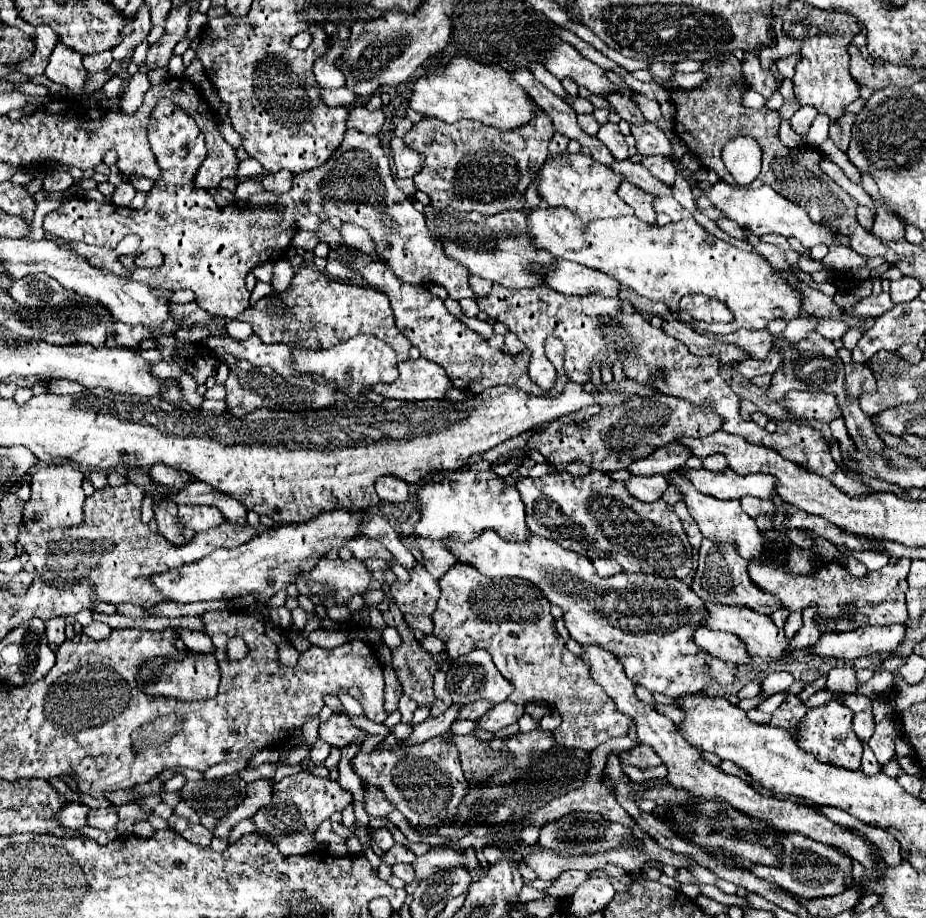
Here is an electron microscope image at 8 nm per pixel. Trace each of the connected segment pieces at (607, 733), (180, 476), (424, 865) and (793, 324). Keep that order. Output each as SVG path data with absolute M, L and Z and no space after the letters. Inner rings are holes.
M457 563L451 567L449 573L439 579L439 589L441 597L437 601L437 609L431 613L431 621L433 635L445 643L447 655L451 659L457 659L475 649L485 649L491 655L499 673L515 685L515 693L509 697L509 701L519 705L525 705L529 701L543 701L561 715L561 725L553 731L557 745L593 751L597 745L605 743L611 737L627 735L627 729L633 719L615 709L611 697L607 697L603 687L591 679L589 665L575 657L571 651L567 651L565 639L555 629L555 619L549 611L551 605L547 597L543 597L543 593L537 589L537 585L531 585L531 581L523 581L517 577L483 577L475 567L467 563Z
M153 465L149 475L157 485L173 489L173 491L179 491L179 489L183 489L185 483L191 483L191 475L189 473L175 471L175 469L169 469L165 465Z
M433 847L429 849L425 855L417 857L413 863L415 869L415 877L419 881L427 879L431 873L437 873L439 869L449 869L455 865L465 865L465 851L463 849L455 849L455 847Z
M813 315L791 319L791 321L787 323L785 331L781 333L781 337L785 339L787 345L795 345L795 343L799 343L803 337L807 337L807 333L813 333L813 331L815 331L815 325L817 325L817 317L813 317Z

